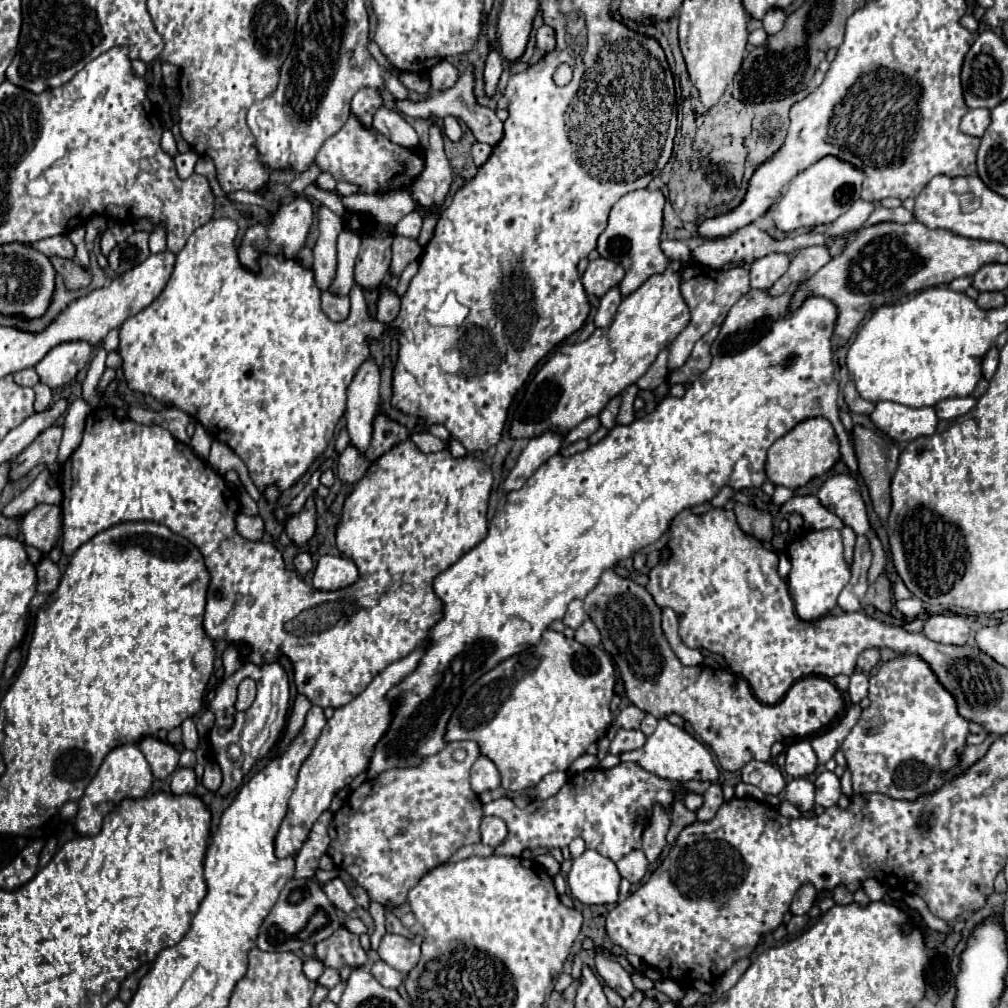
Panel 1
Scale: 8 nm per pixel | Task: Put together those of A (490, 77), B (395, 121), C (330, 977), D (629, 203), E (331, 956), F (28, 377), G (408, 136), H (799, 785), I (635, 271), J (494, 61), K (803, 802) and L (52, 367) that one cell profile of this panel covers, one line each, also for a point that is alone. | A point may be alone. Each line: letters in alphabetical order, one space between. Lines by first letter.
A J
B G
C
D I
E
F
H K
L

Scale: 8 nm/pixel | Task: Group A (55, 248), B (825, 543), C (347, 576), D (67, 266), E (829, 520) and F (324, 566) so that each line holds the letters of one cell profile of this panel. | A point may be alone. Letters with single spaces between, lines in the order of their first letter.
A
B
C F
D
E

